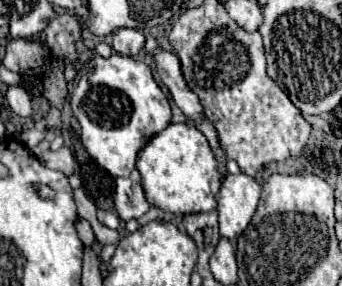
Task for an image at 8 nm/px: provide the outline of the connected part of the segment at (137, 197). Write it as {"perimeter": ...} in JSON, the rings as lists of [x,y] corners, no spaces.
{"perimeter":[[[132,171],[130,177],[116,178],[115,184],[114,208],[116,213],[124,221],[140,219],[150,209],[150,203],[146,201],[142,183],[140,183],[140,173]]]}

